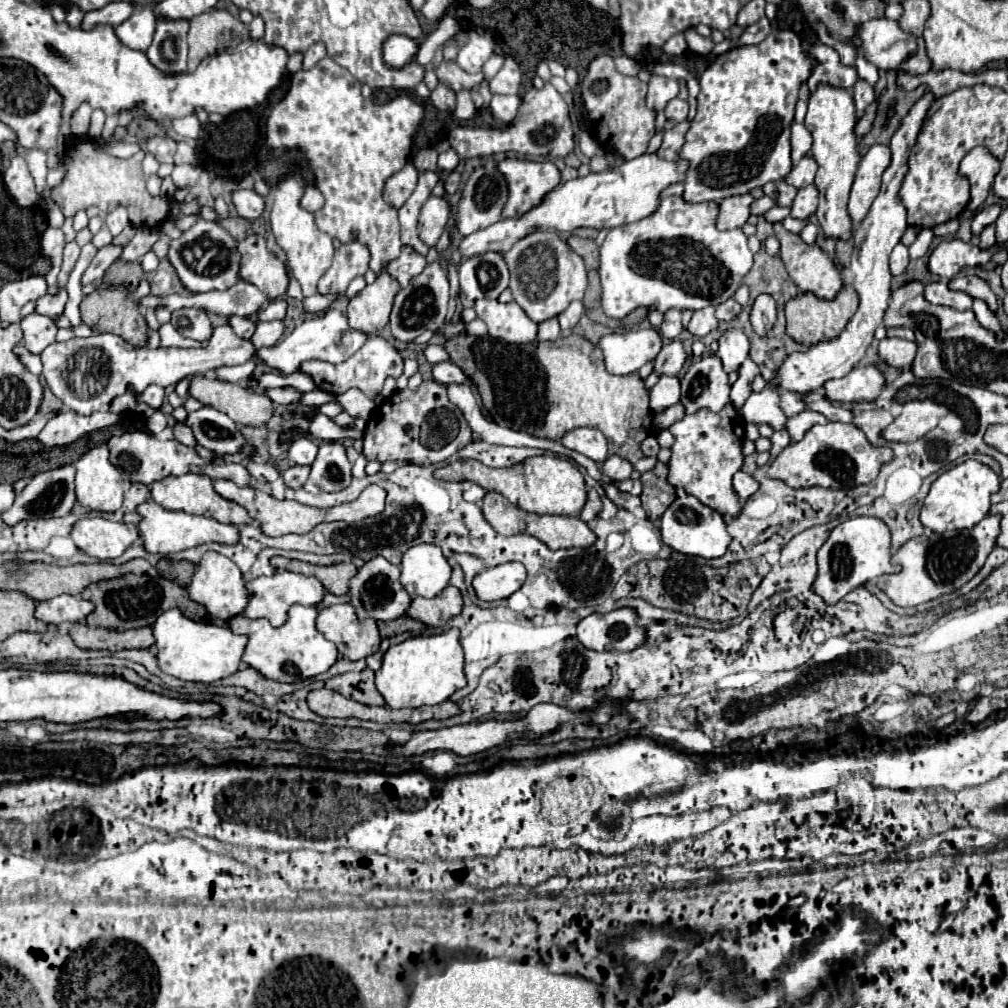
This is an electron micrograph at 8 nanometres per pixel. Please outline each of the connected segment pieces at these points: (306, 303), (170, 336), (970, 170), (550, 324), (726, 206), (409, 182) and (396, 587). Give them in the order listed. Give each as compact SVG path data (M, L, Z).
M315 293L315 295L307 297L307 299L303 299L303 307L305 307L307 313L321 313L321 311L329 309L331 303L337 301L337 299L339 299L339 295L331 295L331 293L329 295L321 295L321 293Z
M171 323L159 327L161 347L205 347L205 343L185 343L185 337L179 335Z
M975 147L971 149L965 159L961 161L961 175L965 175L971 183L971 201L967 205L969 211L977 211L981 207L981 203L985 201L987 193L991 191L991 183L993 183L993 175L997 175L997 167L999 161L989 155L989 151L985 151L985 147Z
M553 317L553 319L547 319L545 323L539 325L539 341L555 341L561 337L561 327L559 327L559 321Z
M749 193L745 195L733 195L719 203L719 215L717 215L717 229L737 229L743 227L749 219L749 205L753 203L753 197Z
M407 163L401 171L391 176L383 187L383 199L398 209L409 198L418 181L418 171Z
M375 557L371 561L367 561L355 577L351 577L349 581L349 597L351 597L351 605L355 607L357 611L357 617L359 619L375 619L375 621L393 621L397 617L401 617L409 603L411 603L411 595L401 587L399 583L399 567L397 565L391 565L387 559L381 559L381 557Z

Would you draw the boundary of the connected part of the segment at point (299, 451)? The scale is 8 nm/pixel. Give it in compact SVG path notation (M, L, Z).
M299 437L299 441L291 443L287 455L297 465L311 465L317 455L317 443L311 437Z

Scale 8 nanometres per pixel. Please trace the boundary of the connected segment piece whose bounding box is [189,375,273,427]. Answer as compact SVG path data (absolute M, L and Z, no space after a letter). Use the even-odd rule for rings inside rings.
M211 375L193 377L189 395L229 415L237 425L263 427L273 415L273 401L265 393L245 389L239 383L219 381Z

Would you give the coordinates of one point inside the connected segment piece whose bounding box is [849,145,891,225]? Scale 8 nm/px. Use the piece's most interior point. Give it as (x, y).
(868, 179)

